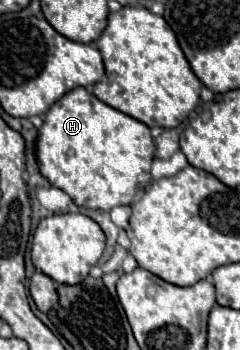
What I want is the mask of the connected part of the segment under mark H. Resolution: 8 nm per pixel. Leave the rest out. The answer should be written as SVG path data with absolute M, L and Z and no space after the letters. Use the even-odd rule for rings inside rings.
M73 88L61 100L57 100L47 110L37 136L37 164L41 176L45 176L51 186L67 192L77 206L105 212L121 204L131 204L137 192L149 184L153 150L155 146L151 130L143 122L107 106L85 88Z

